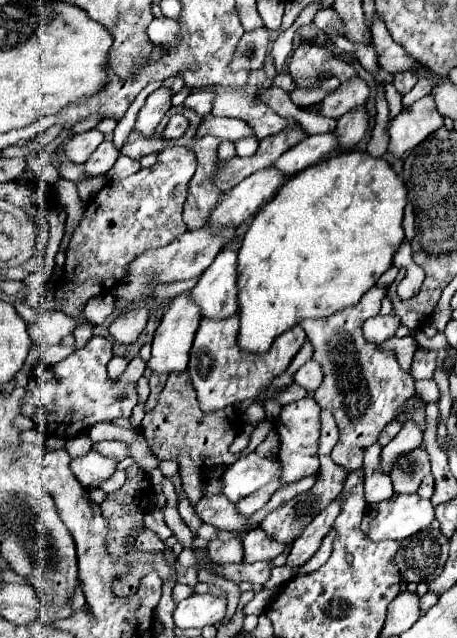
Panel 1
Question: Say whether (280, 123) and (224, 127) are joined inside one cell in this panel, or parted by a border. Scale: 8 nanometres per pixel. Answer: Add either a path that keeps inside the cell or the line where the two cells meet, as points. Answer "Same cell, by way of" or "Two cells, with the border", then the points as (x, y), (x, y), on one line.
Two cells, with the border (212, 114), (213, 116), (218, 117), (231, 117), (239, 118), (239, 120), (244, 120), (247, 124), (251, 125), (251, 128), (254, 128), (256, 137)

